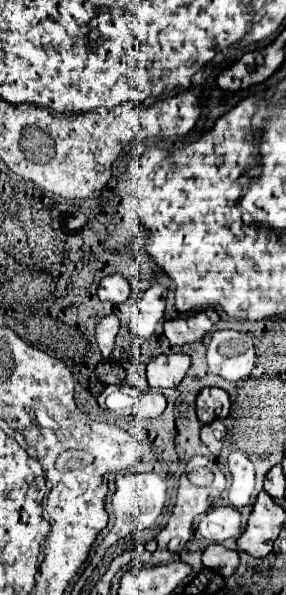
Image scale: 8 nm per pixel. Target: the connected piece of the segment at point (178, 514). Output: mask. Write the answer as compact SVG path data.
M188 475L180 477L178 501L170 515L168 525L158 535L156 561L166 561L170 555L176 555L192 535L192 521L210 509L210 497L214 485L194 485L188 481Z

